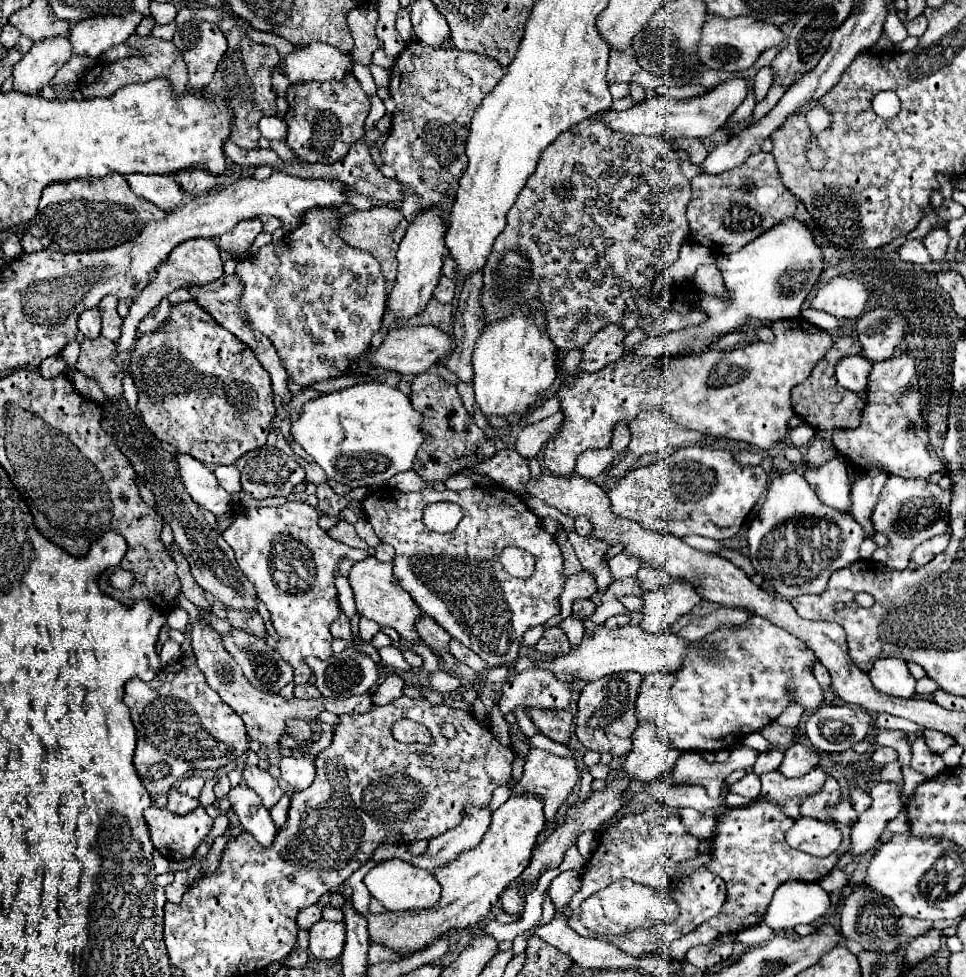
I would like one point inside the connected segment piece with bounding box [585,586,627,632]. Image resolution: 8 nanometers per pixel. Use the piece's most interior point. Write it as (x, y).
(610, 606)

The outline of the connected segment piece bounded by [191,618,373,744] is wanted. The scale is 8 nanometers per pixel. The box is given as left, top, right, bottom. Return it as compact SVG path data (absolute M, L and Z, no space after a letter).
M201 618L197 622L193 622L191 626L191 644L195 650L195 658L197 658L197 666L199 670L205 674L207 684L213 686L213 690L219 692L221 700L225 704L229 704L245 722L247 726L247 734L249 738L261 742L261 744L275 744L279 742L279 736L285 734L285 720L289 718L299 718L299 720L315 720L323 710L329 712L347 712L347 714L361 714L367 712L369 706L373 706L371 696L369 694L361 694L361 696L351 696L351 698L315 698L315 700L283 700L279 694L267 694L261 692L257 688L253 688L249 684L249 680L243 676L239 664L235 662L235 658L225 650L221 634L217 630L211 628L207 618Z

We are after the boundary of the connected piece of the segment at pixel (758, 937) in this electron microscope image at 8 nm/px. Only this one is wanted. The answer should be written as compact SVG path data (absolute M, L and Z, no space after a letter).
M761 922L761 924L745 930L745 932L739 932L737 942L741 942L747 948L757 948L759 944L767 942L771 936L773 936L773 930L765 922Z

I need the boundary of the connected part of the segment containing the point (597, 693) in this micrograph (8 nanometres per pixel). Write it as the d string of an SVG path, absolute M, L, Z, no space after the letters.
M613 674L603 676L595 682L587 682L581 690L581 698L577 702L577 724L575 734L587 750L597 754L611 754L611 756L625 756L631 750L631 734L637 728L635 716L635 698L641 684L641 676L637 674Z

